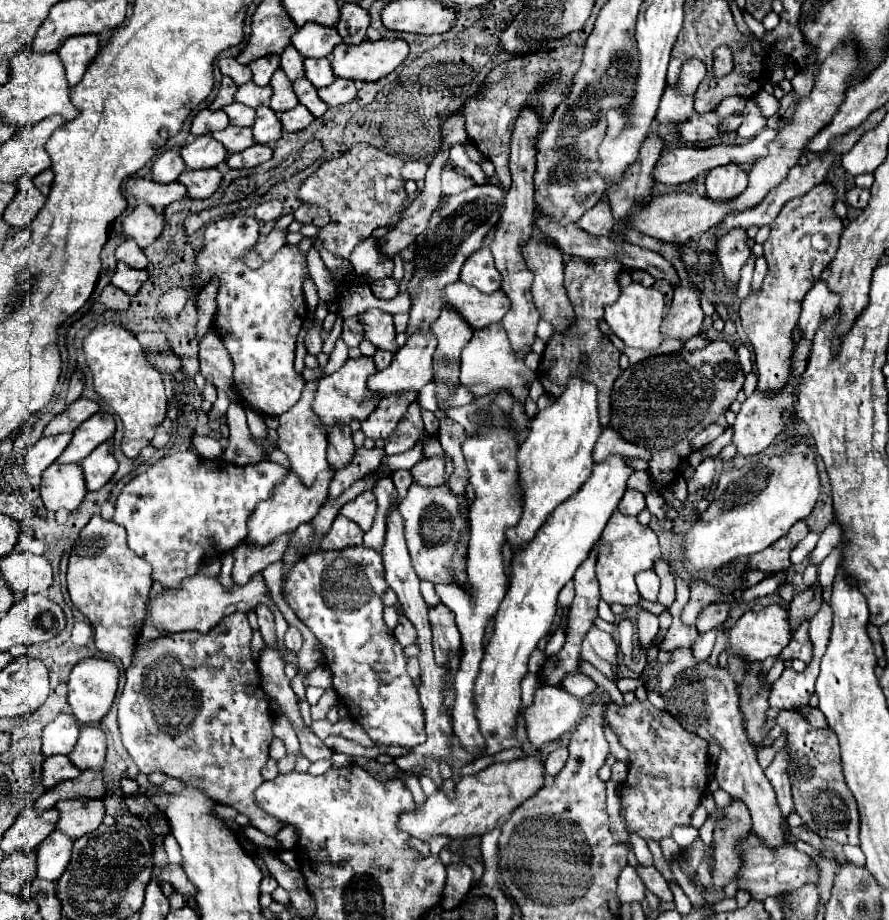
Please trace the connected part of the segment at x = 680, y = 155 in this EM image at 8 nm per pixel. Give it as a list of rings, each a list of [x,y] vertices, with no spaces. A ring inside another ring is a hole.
[[[765,128],[761,134],[757,134],[753,140],[745,142],[743,146],[725,146],[725,144],[719,144],[719,146],[707,146],[707,148],[687,148],[687,146],[685,148],[675,148],[675,150],[665,152],[659,158],[653,176],[655,176],[655,180],[659,180],[663,184],[681,184],[681,182],[691,182],[697,174],[713,170],[717,166],[755,162],[755,160],[767,156],[767,146],[771,144],[771,140],[775,140],[775,136],[777,136],[775,128]]]

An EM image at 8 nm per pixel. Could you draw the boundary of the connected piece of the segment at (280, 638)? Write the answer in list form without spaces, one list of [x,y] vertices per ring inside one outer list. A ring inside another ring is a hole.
[[[257,574],[249,584],[245,586],[231,586],[225,590],[217,578],[205,578],[205,576],[191,576],[185,578],[181,588],[177,590],[163,590],[155,598],[147,602],[147,614],[145,614],[145,626],[157,628],[161,634],[177,634],[177,632],[189,632],[197,630],[201,634],[207,634],[217,622],[233,612],[249,612],[259,602],[265,602],[271,606],[275,618],[276,636],[280,649],[286,651],[284,635],[289,627],[278,607],[271,602],[271,598],[265,594],[265,580],[261,574]]]

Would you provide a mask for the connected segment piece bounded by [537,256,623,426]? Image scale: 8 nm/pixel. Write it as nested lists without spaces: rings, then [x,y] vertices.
[[[573,256],[567,264],[565,264],[565,290],[567,296],[573,304],[573,312],[575,312],[575,320],[567,326],[565,332],[553,332],[553,336],[549,338],[541,364],[537,368],[537,376],[539,382],[543,384],[545,392],[553,398],[557,398],[567,384],[567,378],[579,368],[579,358],[581,354],[587,354],[589,358],[589,366],[591,372],[585,376],[589,382],[593,382],[599,390],[599,416],[601,416],[601,424],[607,426],[609,424],[609,394],[611,394],[611,386],[615,382],[615,378],[619,376],[619,350],[611,344],[611,340],[599,330],[599,318],[603,318],[603,308],[607,304],[613,304],[619,298],[619,282],[617,276],[623,270],[623,264],[619,258],[599,258],[599,260],[591,260],[585,262],[577,256]]]

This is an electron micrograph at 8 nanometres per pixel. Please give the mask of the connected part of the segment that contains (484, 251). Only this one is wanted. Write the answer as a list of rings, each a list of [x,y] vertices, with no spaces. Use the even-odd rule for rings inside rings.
[[[491,230],[485,240],[483,246],[479,248],[479,252],[473,252],[471,258],[467,258],[467,262],[463,264],[461,270],[461,280],[465,284],[471,284],[475,288],[479,288],[481,292],[495,292],[501,288],[501,276],[493,264],[493,256],[491,256],[491,240],[493,240],[495,230]]]

